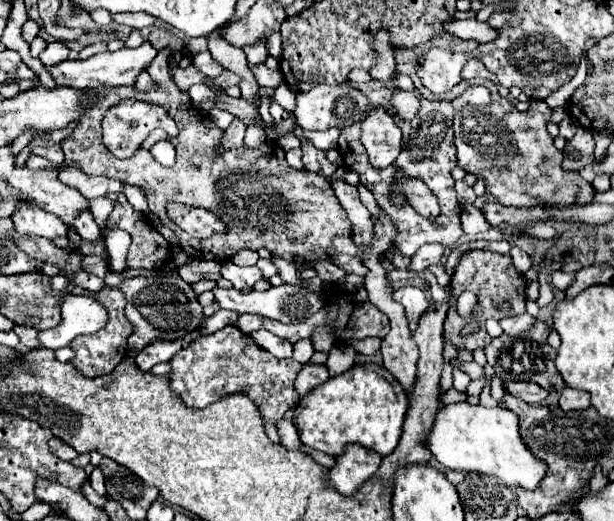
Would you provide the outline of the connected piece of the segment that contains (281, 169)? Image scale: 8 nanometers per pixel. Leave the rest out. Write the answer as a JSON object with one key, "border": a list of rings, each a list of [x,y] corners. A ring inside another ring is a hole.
{"border":[[[161,50],[157,54],[157,64],[149,66],[149,74],[157,88],[139,92],[133,86],[121,86],[121,88],[115,86],[107,92],[105,100],[82,112],[79,126],[73,130],[71,136],[67,136],[61,142],[67,164],[77,162],[81,170],[89,176],[107,176],[107,178],[117,178],[125,184],[141,186],[147,194],[149,210],[155,216],[159,216],[165,226],[171,226],[171,230],[177,232],[181,248],[187,254],[199,256],[201,260],[225,262],[231,260],[233,254],[237,254],[239,250],[267,248],[273,258],[283,258],[287,262],[303,264],[303,262],[325,260],[339,252],[351,256],[359,256],[363,252],[385,254],[389,248],[395,246],[399,230],[391,222],[389,214],[379,214],[379,218],[373,222],[373,238],[369,246],[357,246],[353,242],[353,230],[351,222],[347,220],[347,212],[333,194],[329,180],[309,170],[291,168],[285,160],[285,152],[277,142],[265,140],[257,148],[249,148],[243,144],[241,148],[229,148],[219,152],[223,130],[213,124],[207,112],[191,108],[189,94],[181,92],[175,86],[175,82],[169,78],[169,60],[167,60],[169,56],[171,54],[167,50]],[[119,92],[137,92],[139,100],[165,106],[169,116],[177,122],[179,146],[177,146],[177,164],[173,168],[159,166],[151,156],[151,152],[147,150],[137,150],[135,156],[119,160],[105,148],[101,140],[103,110],[119,102]],[[195,120],[197,120],[197,130],[193,124],[187,124]],[[169,202],[205,208],[217,214],[227,230],[213,238],[203,238],[203,240],[187,238],[187,232],[179,230],[179,226],[167,216]]]}

